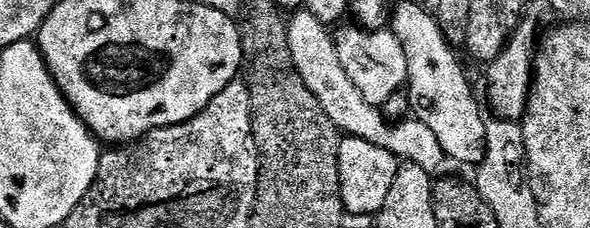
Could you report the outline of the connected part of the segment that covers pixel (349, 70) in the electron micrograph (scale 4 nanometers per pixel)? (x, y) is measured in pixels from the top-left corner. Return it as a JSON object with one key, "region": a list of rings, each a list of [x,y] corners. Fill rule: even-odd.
{"region":[[[351,25],[340,28],[345,30],[335,31],[338,60],[342,60],[346,76],[354,80],[354,88],[362,92],[365,100],[375,106],[383,107],[384,102],[390,100],[390,96],[394,96],[394,92],[405,89],[408,80],[406,52],[398,36],[392,33],[391,29],[365,30],[359,25]]]}

